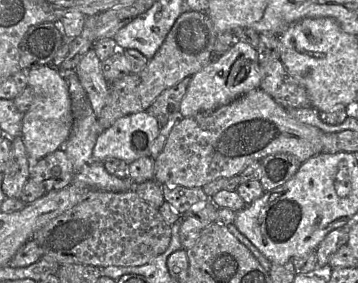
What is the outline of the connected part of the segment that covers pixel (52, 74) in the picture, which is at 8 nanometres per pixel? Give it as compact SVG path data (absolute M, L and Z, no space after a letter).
M53 65L34 66L26 73L28 86L34 91L34 100L23 117L22 138L31 165L63 148L70 136L74 115L67 80L58 68Z

